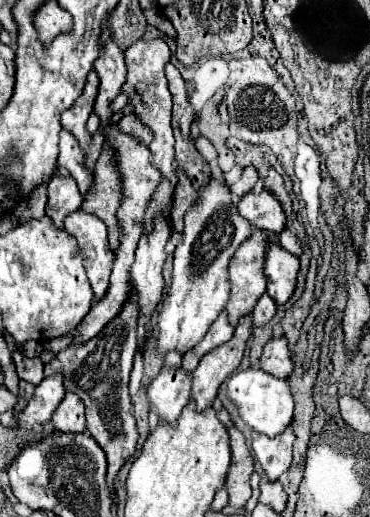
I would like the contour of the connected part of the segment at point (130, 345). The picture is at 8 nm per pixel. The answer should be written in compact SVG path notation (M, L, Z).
M137 294L127 300L121 314L107 324L97 336L87 340L83 346L69 346L61 356L55 356L53 362L45 364L45 376L55 372L65 374L65 388L81 396L85 402L87 430L97 440L97 444L107 454L107 484L111 496L115 498L113 480L121 466L135 454L139 432L135 418L131 414L131 396L129 396L129 374L133 366L133 356L137 350L137 326L139 326L139 306Z

